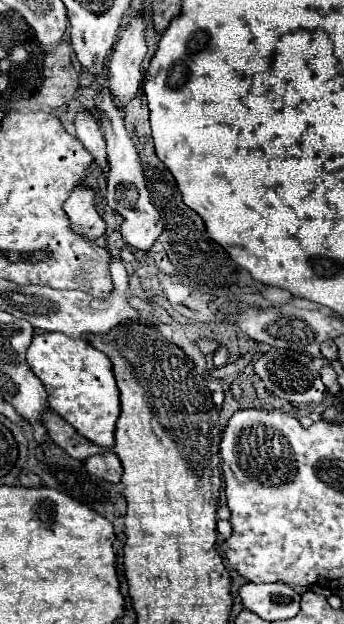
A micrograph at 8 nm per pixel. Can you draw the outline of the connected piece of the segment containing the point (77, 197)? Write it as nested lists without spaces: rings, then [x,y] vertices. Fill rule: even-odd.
[[[78,182],[70,192],[70,198],[64,202],[64,212],[70,218],[72,230],[90,240],[96,240],[106,232],[106,224],[94,206],[94,190],[84,182]]]

